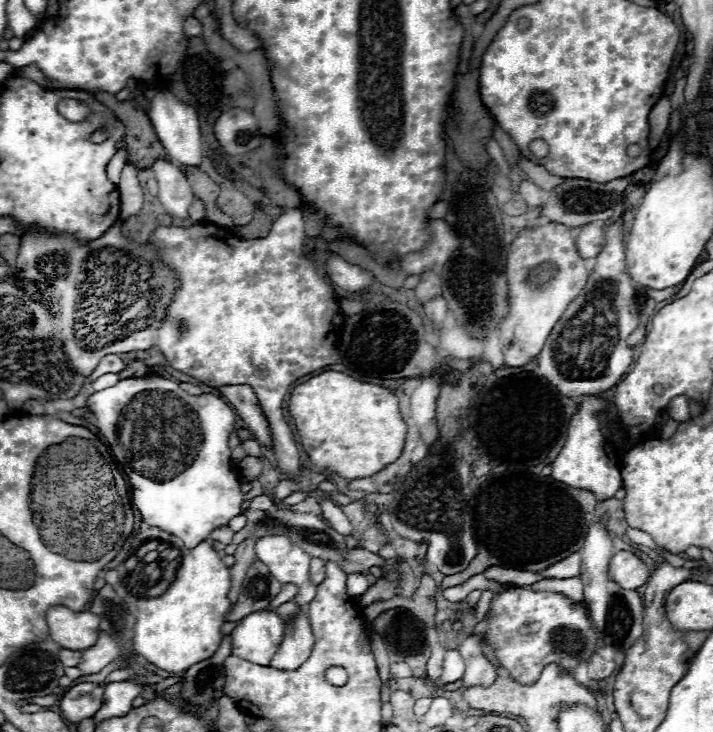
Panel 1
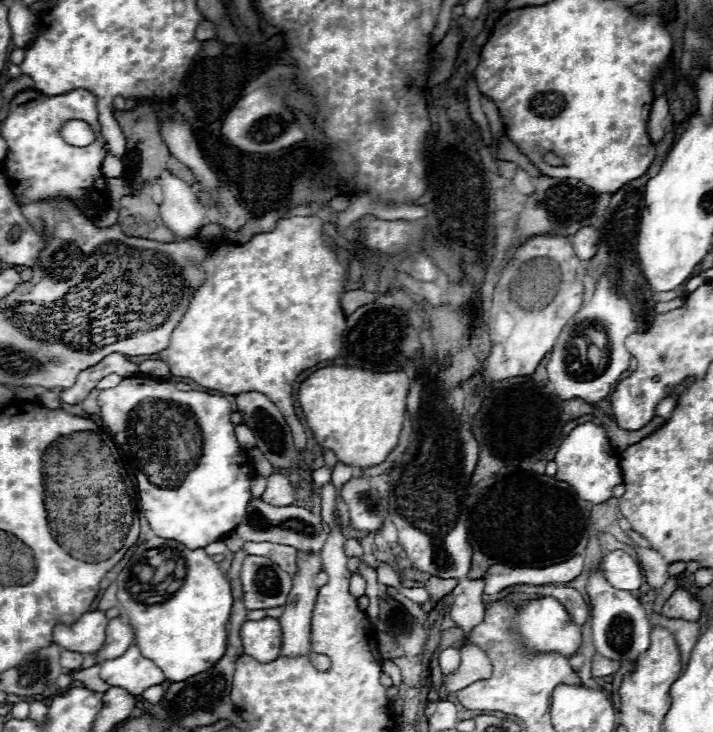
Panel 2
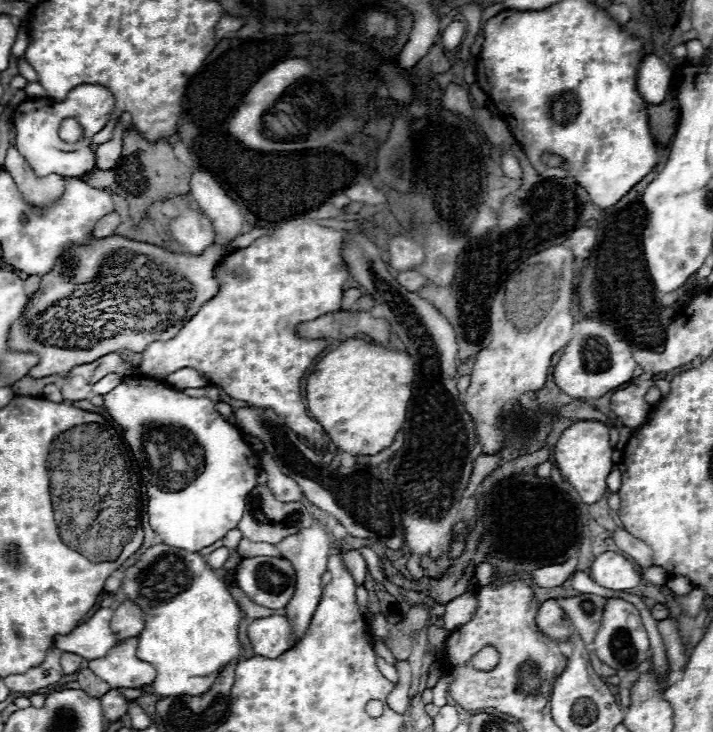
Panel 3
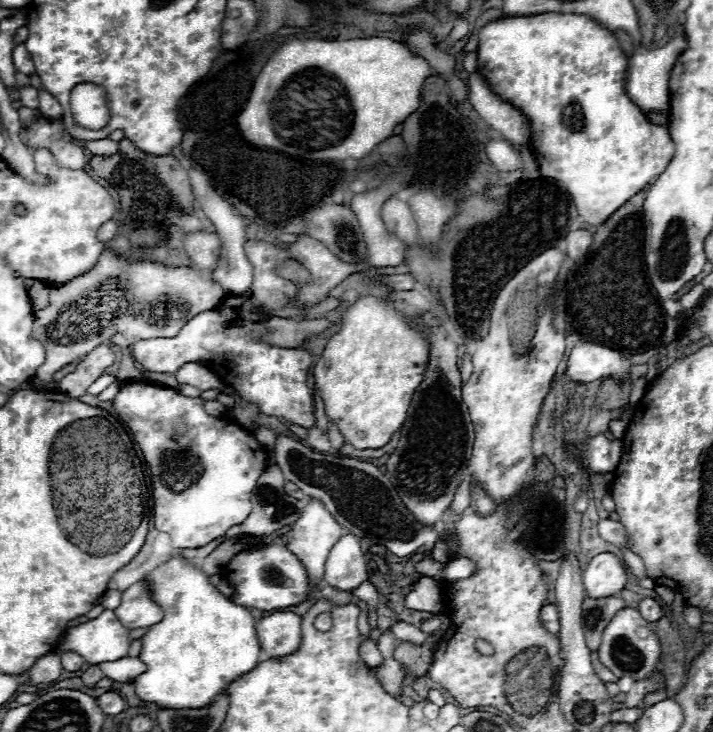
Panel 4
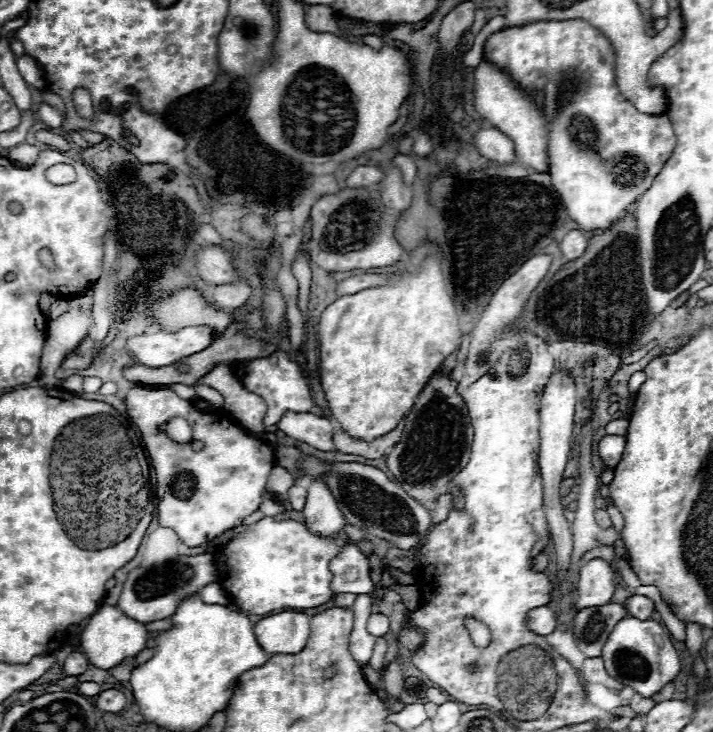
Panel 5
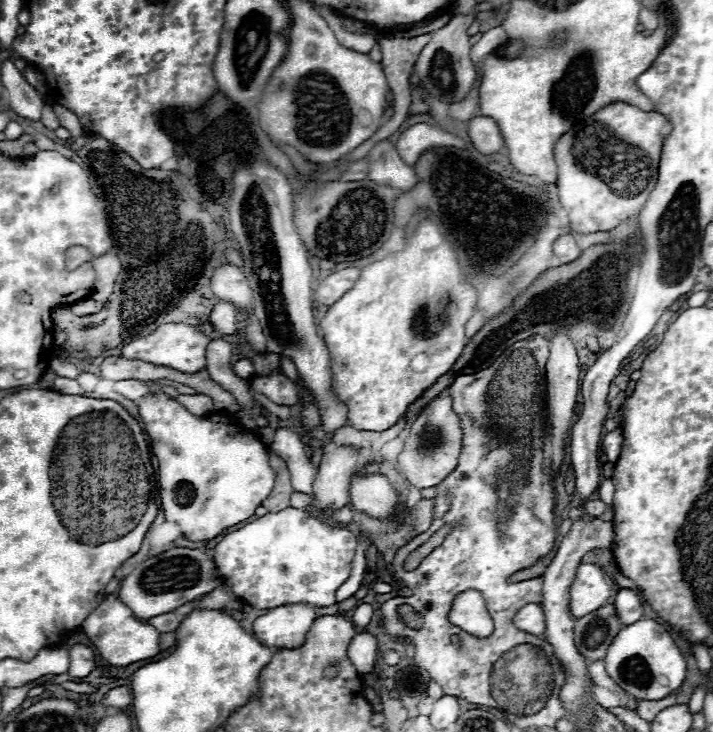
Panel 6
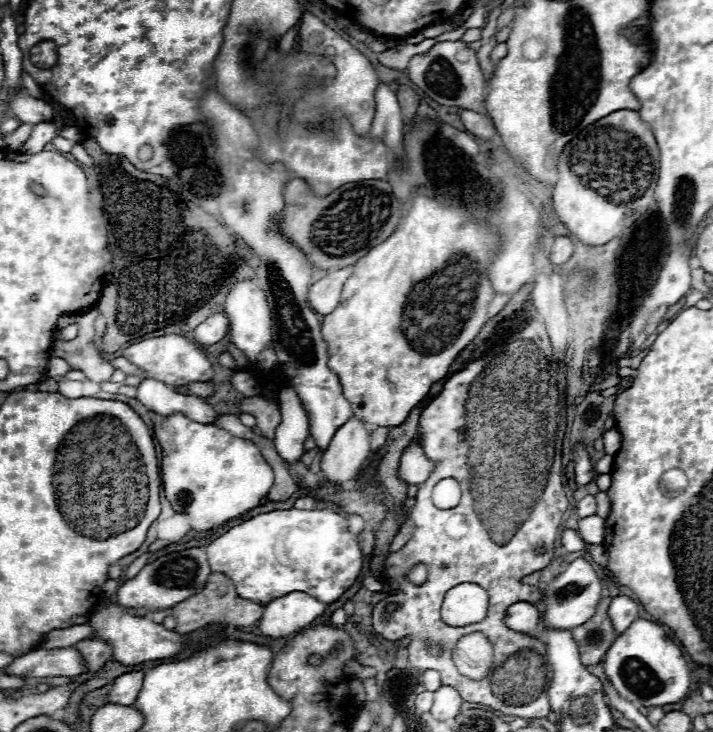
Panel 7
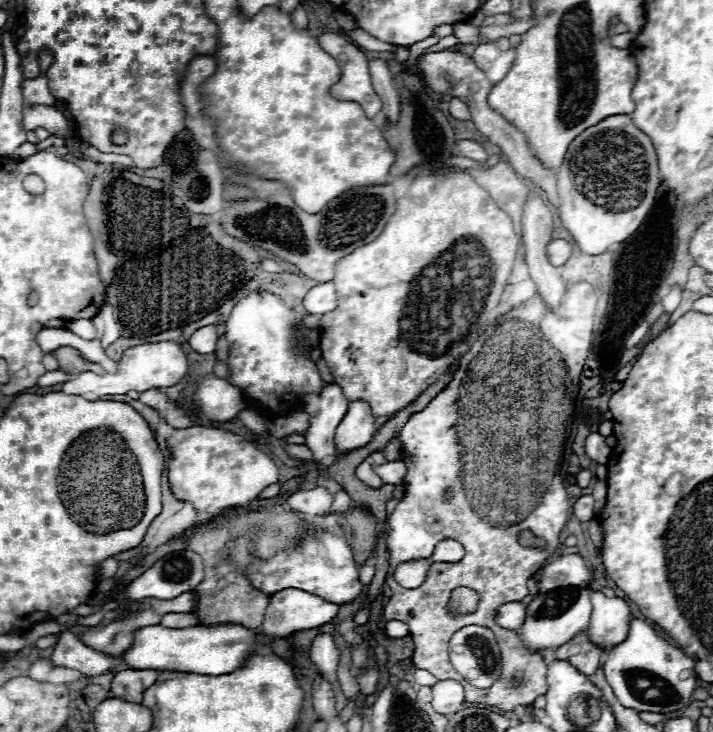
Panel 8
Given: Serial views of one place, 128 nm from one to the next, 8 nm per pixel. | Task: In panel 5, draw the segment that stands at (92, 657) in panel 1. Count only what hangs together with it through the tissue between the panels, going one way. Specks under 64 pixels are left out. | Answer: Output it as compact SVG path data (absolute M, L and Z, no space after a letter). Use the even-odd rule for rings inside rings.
M198 554L186 556L180 562L170 562L166 566L152 566L152 568L134 568L128 574L128 580L122 588L118 608L132 620L148 624L154 620L166 620L176 612L176 606L182 598L200 592L206 584L218 580L218 570L214 564L212 554Z

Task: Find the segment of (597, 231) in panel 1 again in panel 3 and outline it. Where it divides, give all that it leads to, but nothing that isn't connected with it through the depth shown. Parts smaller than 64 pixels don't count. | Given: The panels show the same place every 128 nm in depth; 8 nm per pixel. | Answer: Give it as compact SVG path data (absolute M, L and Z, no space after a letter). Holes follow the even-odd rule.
M578 228L568 238L568 246L572 248L576 258L588 258L596 244L596 232L592 228Z

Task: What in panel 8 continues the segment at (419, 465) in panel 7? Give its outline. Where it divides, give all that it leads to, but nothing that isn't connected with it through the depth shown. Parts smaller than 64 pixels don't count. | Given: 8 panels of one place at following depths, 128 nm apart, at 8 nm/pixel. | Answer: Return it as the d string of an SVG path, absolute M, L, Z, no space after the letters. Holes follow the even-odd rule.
M402 460L386 462L378 468L378 474L384 480L384 484L402 484L406 476L406 464Z

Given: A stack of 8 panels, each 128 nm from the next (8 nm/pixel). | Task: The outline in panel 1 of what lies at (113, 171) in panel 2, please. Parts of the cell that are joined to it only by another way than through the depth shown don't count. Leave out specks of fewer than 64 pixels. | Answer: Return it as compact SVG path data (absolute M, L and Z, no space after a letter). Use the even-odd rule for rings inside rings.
M126 164L124 170L122 170L120 182L118 182L120 200L122 200L120 220L128 220L128 218L136 216L144 206L144 192L142 192L142 188L138 184L136 174L138 174L138 170L134 166L130 166L130 164Z

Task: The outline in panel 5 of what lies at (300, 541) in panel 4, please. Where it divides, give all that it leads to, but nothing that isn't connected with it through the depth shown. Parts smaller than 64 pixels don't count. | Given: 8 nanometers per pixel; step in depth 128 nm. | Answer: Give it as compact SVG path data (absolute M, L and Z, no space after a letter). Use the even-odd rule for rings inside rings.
M322 480L312 482L312 486L308 488L308 500L302 508L302 518L308 532L318 538L334 540L346 526L334 496Z

